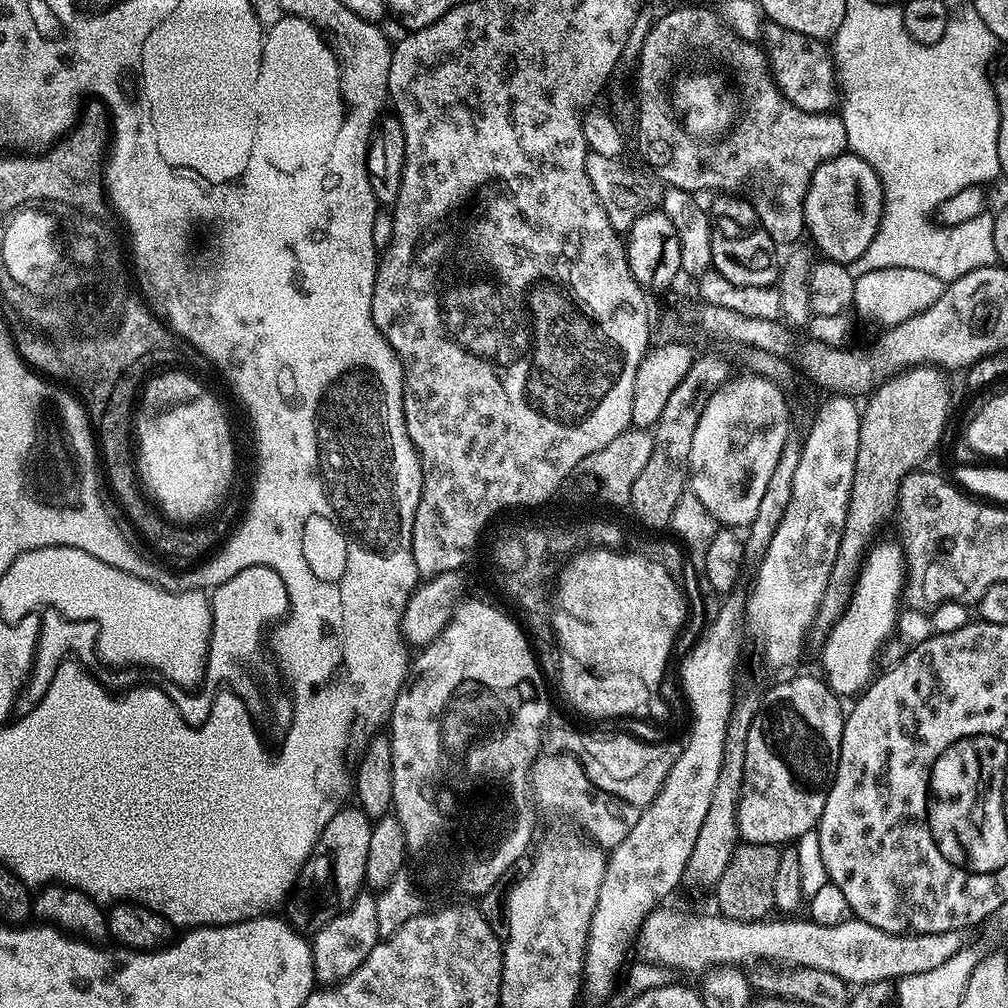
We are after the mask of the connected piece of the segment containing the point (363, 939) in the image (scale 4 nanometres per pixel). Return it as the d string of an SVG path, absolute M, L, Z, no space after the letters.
M361 891L345 912L330 918L326 926L315 929L314 935L316 937L311 937L310 943L317 981L324 986L342 983L346 978L350 978L350 974L354 974L354 970L358 970L358 966L362 966L362 962L366 962L366 954L370 954L370 950L374 950L374 946L382 939L378 934L376 896L371 891Z

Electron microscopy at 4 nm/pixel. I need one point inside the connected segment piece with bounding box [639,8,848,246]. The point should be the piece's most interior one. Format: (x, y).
(776, 155)

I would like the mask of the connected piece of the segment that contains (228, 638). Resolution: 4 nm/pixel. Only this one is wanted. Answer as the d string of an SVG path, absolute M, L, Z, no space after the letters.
M250 566L222 584L213 587L210 594L211 638L213 648L236 648L236 640L244 648L256 648L258 624L264 618L273 618L280 610L288 606L288 591L281 575L266 566Z

